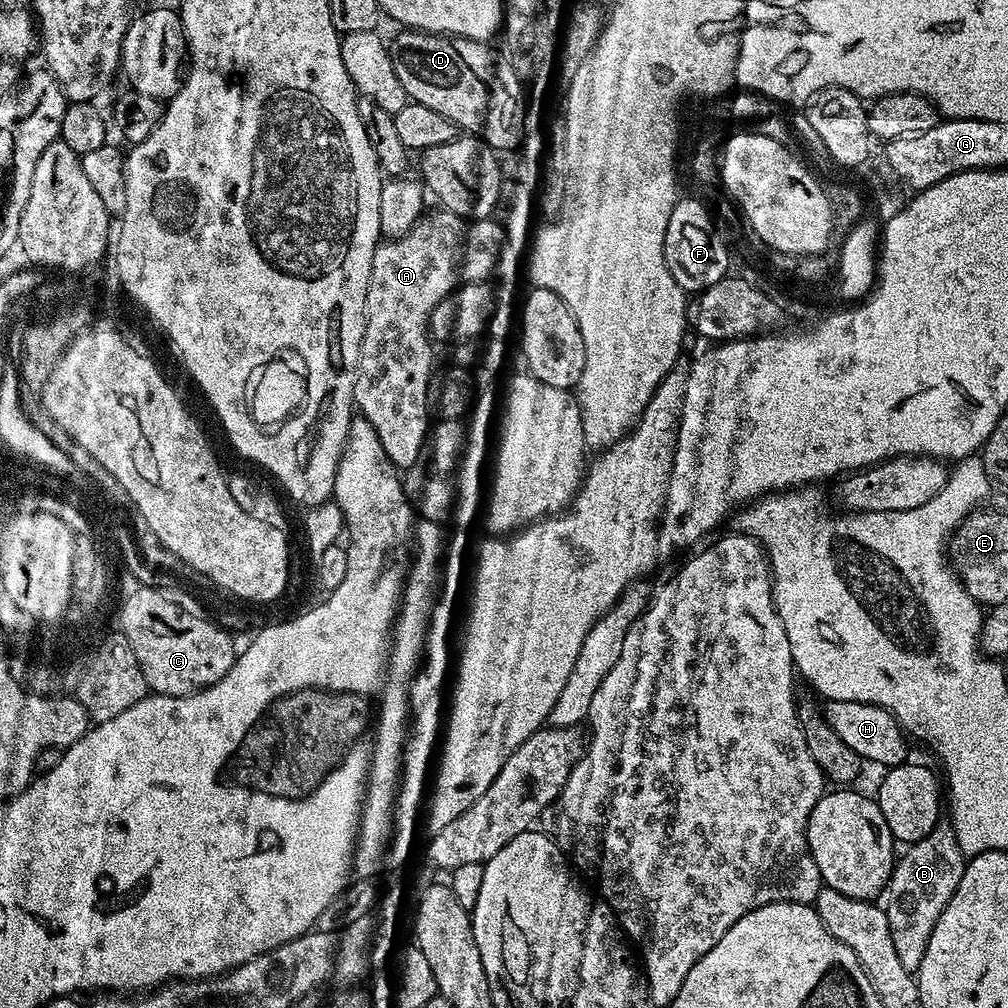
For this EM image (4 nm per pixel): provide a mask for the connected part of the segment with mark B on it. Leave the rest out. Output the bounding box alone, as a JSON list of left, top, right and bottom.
[884,821,966,973]

